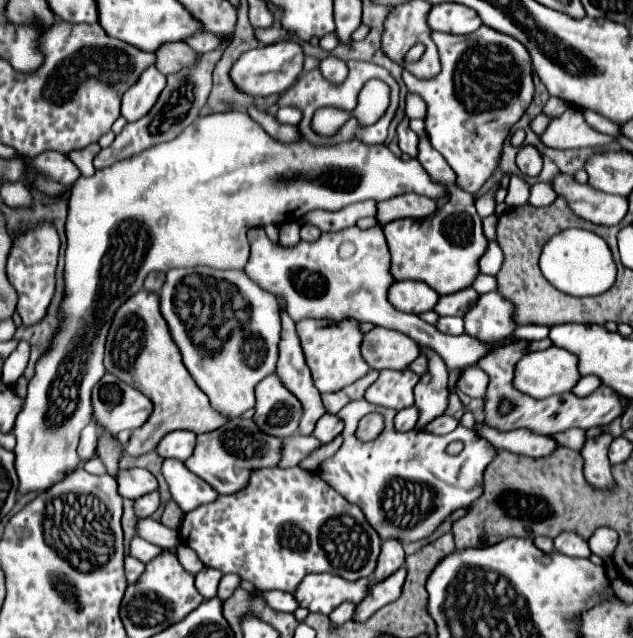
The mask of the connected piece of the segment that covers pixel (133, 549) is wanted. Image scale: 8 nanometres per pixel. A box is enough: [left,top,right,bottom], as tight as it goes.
[129,537,161,563]

